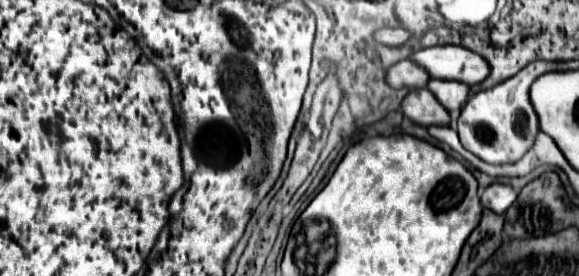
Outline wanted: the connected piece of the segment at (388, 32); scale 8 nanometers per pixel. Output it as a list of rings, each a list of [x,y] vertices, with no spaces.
[[[380,28],[374,32],[374,40],[386,46],[400,46],[408,40],[408,32],[402,28]]]

